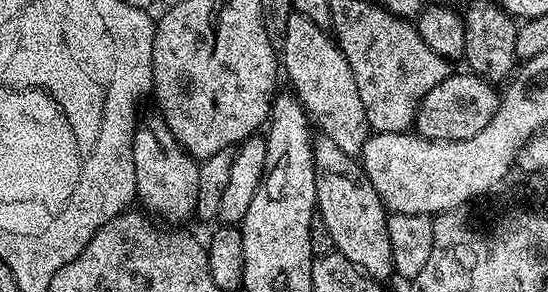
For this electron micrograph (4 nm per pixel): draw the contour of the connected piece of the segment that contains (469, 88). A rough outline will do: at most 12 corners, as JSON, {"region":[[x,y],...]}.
{"region":[[471,71],[422,99],[414,129],[461,141],[494,119],[500,97]]}

